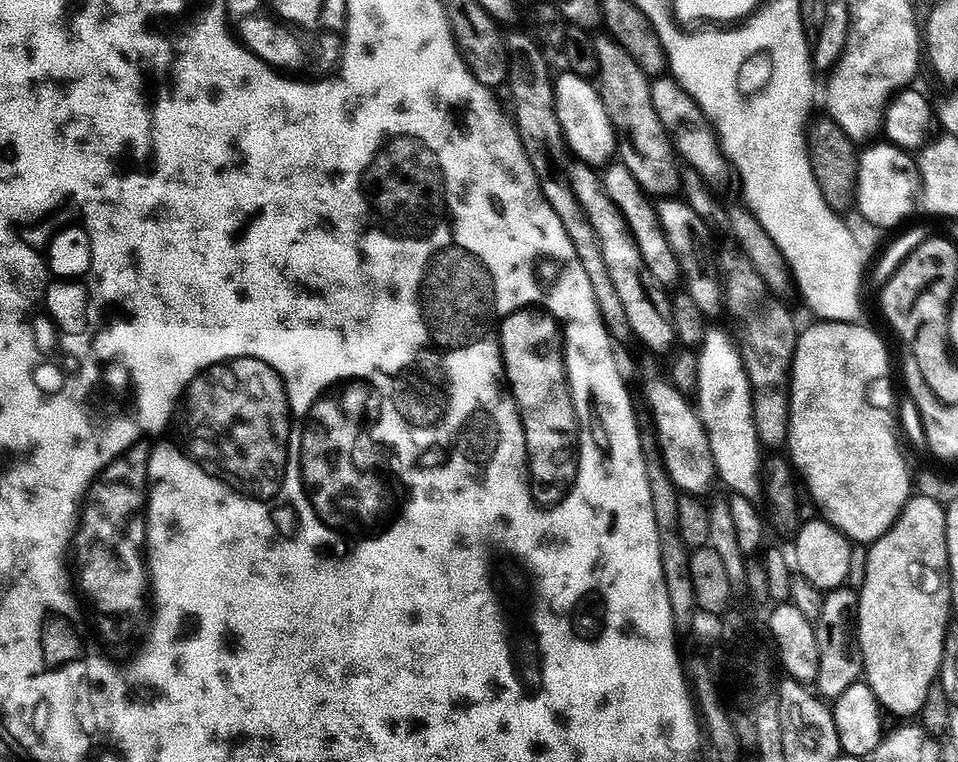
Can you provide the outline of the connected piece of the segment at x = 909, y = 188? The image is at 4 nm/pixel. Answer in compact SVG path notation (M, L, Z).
M872 142L867 145L868 148L859 153L858 163L856 166L856 202L855 207L857 209L860 208L860 212L865 216L866 219L869 220L870 223L873 224L876 228L896 228L899 229L904 219L907 218L908 215L911 214L912 211L917 211L918 208L918 193L920 191L920 170L917 164L917 161L914 159L913 153L911 151L905 150L903 148L899 148L897 144L889 144L887 142Z

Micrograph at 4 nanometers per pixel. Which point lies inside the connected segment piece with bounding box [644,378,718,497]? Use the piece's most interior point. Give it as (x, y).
(681, 441)

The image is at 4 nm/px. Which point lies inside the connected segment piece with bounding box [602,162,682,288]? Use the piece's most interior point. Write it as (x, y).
(634, 204)

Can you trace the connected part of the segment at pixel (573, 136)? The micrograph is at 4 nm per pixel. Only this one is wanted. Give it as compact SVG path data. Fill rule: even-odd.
M567 70L561 72L554 80L556 112L567 149L583 164L607 165L617 155L616 131L610 122L610 114L606 114L606 106L602 106L600 89L589 77Z

